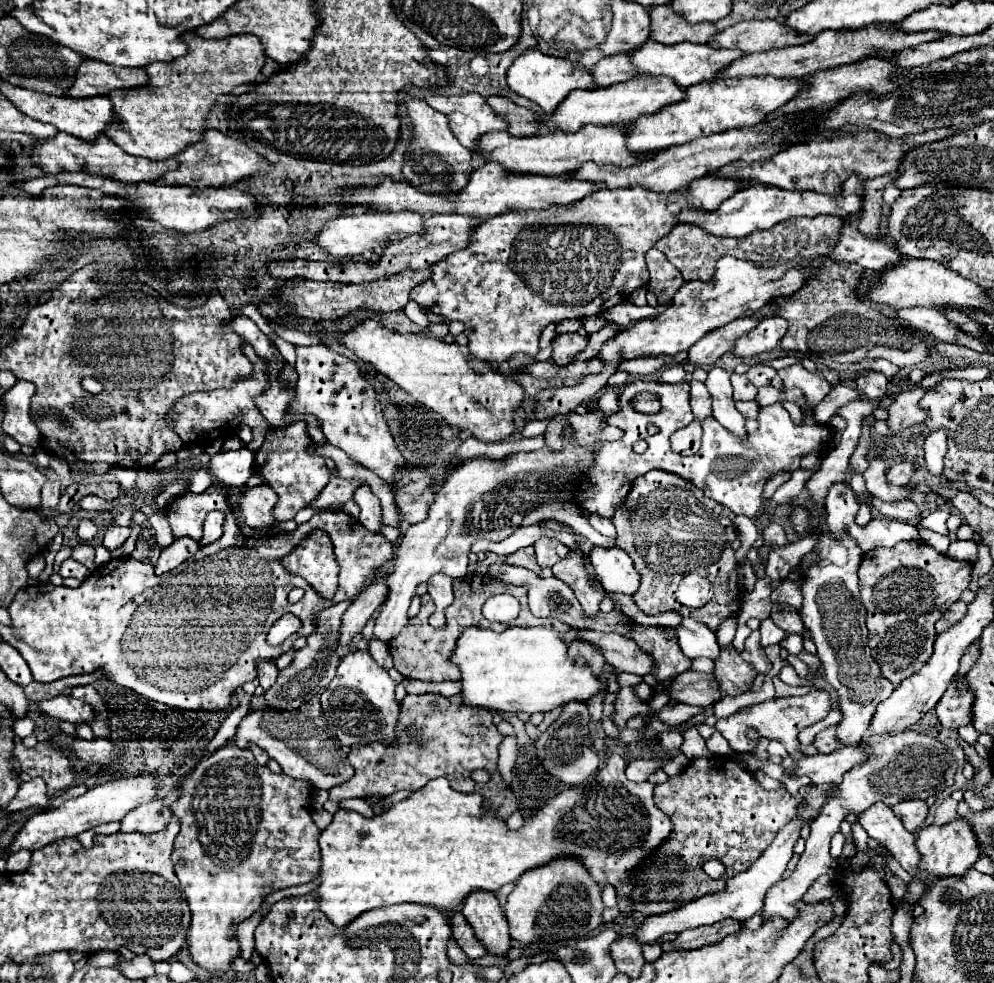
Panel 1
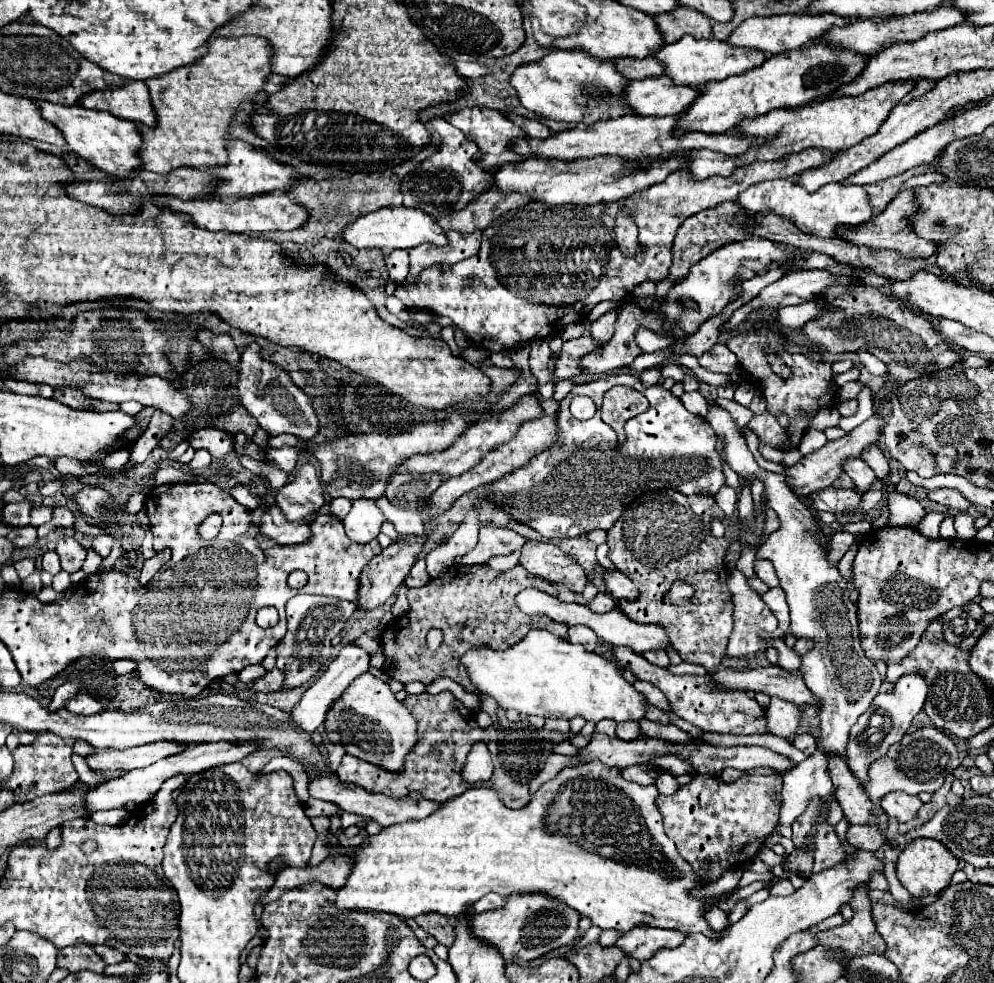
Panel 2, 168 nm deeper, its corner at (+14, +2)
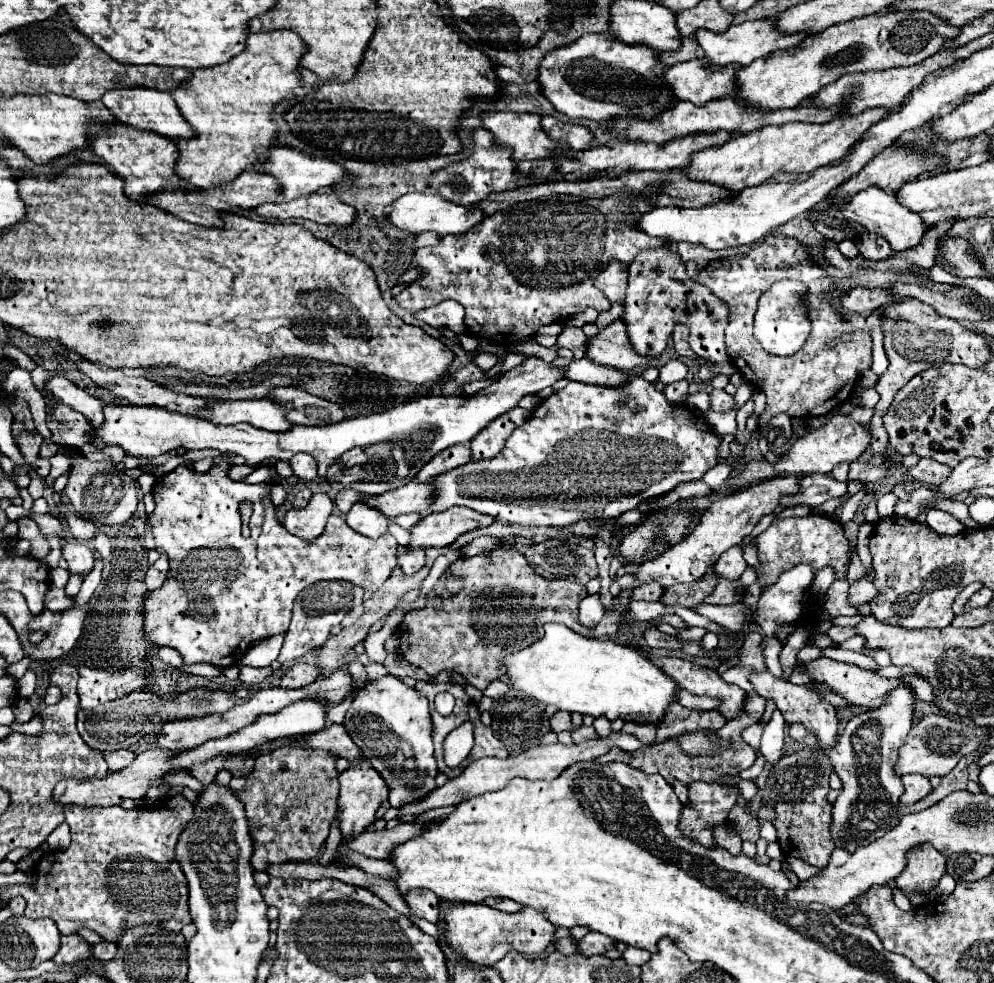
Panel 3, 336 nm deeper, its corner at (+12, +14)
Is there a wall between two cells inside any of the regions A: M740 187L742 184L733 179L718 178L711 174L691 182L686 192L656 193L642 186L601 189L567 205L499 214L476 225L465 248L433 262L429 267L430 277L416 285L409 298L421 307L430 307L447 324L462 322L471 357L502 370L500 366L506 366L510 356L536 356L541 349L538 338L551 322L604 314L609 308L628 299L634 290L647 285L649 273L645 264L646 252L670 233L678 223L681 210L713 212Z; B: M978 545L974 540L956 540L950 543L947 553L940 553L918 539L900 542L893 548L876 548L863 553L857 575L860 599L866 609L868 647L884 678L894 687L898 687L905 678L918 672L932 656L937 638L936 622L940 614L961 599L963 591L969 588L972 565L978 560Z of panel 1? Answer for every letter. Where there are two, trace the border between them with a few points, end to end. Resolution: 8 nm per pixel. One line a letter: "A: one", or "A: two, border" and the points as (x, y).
A: one
B: two, border (946, 555), (967, 561), (971, 565)

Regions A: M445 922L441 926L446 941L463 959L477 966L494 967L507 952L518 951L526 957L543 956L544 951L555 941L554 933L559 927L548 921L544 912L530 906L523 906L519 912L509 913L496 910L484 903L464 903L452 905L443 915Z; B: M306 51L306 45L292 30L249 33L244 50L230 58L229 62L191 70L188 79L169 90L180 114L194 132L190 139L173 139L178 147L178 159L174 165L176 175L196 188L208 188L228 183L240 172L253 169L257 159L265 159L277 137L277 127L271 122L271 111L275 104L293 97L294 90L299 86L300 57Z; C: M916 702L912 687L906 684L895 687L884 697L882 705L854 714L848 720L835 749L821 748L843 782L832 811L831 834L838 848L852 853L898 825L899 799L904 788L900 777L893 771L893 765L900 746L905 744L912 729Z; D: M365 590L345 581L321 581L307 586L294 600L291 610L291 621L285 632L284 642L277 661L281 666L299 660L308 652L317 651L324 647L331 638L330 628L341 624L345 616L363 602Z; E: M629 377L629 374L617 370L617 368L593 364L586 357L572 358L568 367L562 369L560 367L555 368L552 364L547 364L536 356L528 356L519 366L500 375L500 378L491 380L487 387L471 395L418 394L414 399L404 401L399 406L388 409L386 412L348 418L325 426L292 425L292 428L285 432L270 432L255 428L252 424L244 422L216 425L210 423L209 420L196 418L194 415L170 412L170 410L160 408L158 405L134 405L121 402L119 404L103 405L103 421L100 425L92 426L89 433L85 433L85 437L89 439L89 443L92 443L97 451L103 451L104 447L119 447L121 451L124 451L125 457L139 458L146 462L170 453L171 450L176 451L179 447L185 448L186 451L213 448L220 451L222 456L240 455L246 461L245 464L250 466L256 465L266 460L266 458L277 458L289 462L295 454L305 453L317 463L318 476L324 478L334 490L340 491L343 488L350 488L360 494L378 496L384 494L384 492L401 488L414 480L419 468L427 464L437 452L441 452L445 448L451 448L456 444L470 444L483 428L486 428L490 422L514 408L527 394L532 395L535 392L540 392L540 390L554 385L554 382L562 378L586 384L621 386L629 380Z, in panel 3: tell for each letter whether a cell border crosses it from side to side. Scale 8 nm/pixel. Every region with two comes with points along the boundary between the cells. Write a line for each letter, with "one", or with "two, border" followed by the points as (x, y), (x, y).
A: one
B: one
C: one
D: one
E: one

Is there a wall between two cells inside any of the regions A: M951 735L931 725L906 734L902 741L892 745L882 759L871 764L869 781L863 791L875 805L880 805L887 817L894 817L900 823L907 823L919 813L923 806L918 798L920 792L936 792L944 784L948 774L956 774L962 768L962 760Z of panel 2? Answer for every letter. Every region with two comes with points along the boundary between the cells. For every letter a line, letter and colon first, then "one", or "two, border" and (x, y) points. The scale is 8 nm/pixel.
A: two, border (917, 795), (901, 790), (890, 791), (878, 802), (879, 804)

